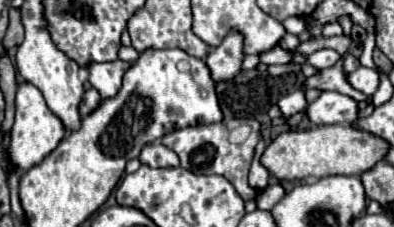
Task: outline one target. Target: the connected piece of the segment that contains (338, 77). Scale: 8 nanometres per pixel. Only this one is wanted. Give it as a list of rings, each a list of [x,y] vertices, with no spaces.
[[[342,61],[332,69],[320,71],[320,75],[316,75],[316,77],[308,77],[306,87],[318,87],[320,91],[338,91],[338,93],[348,95],[354,101],[362,101],[362,103],[368,101],[368,97],[364,93],[360,93],[360,91],[356,91],[348,85],[348,81],[344,77],[344,71],[342,71]]]

